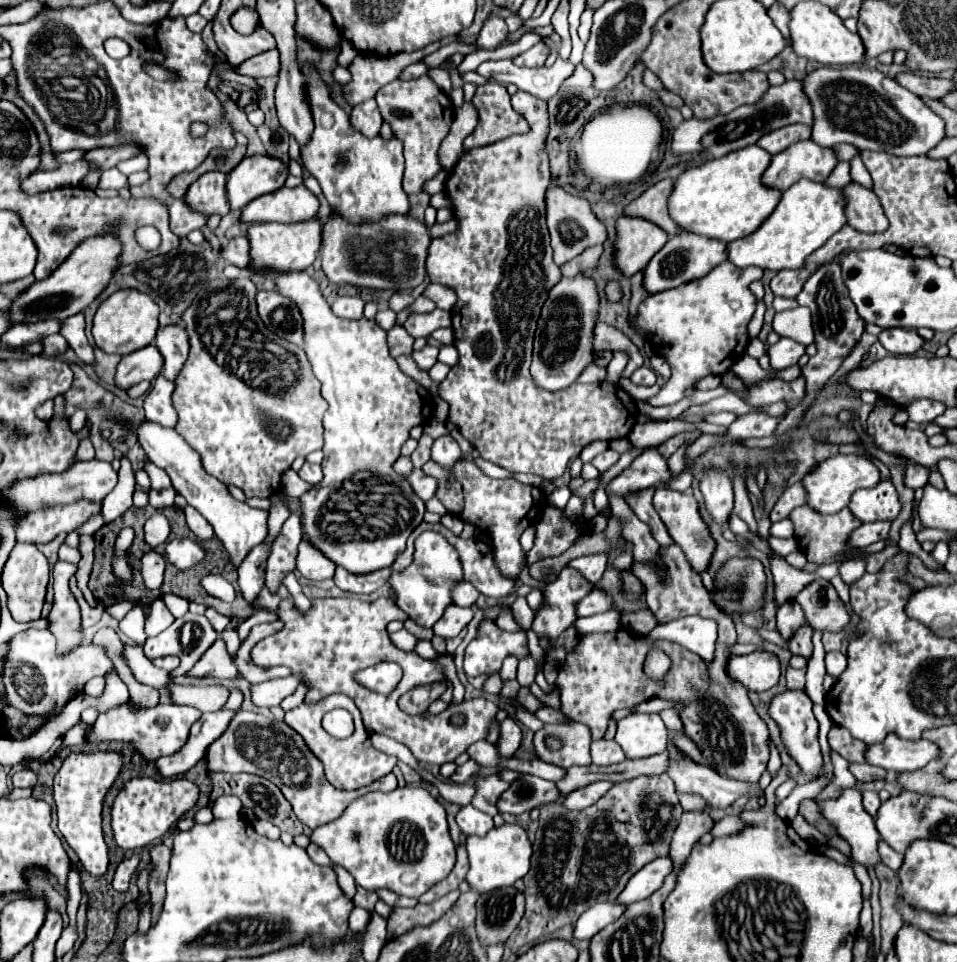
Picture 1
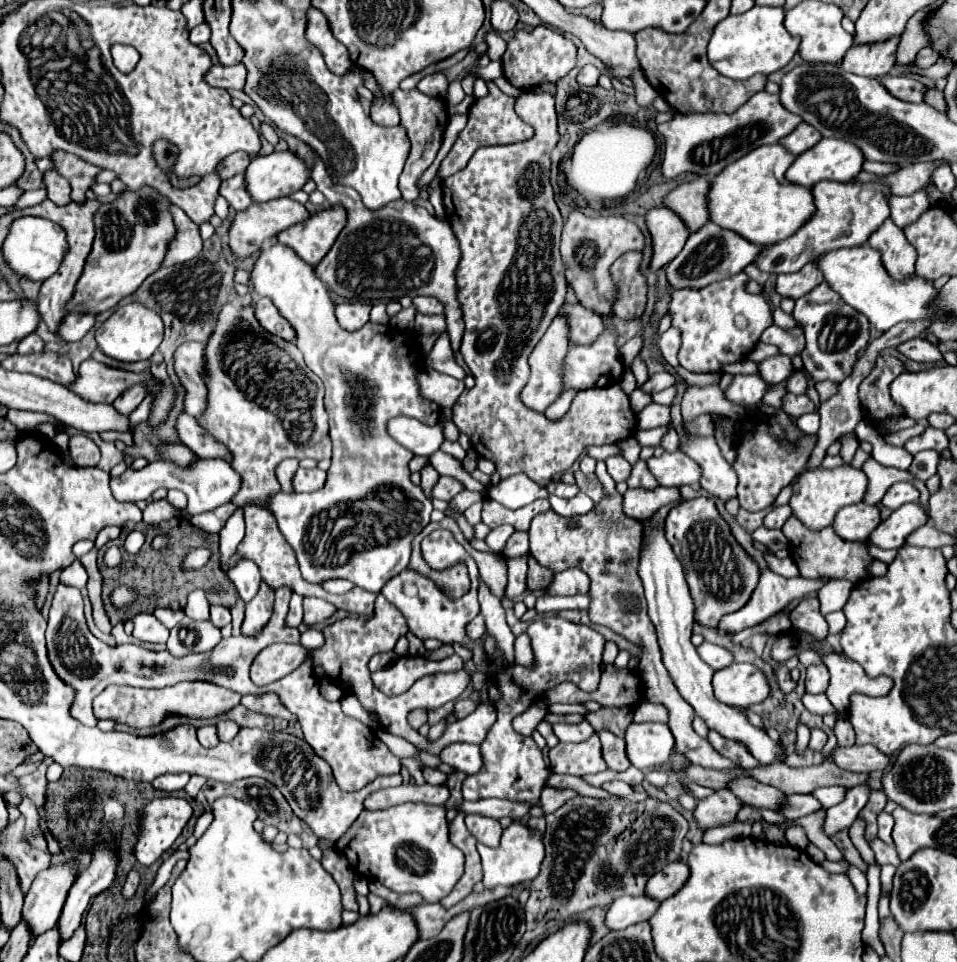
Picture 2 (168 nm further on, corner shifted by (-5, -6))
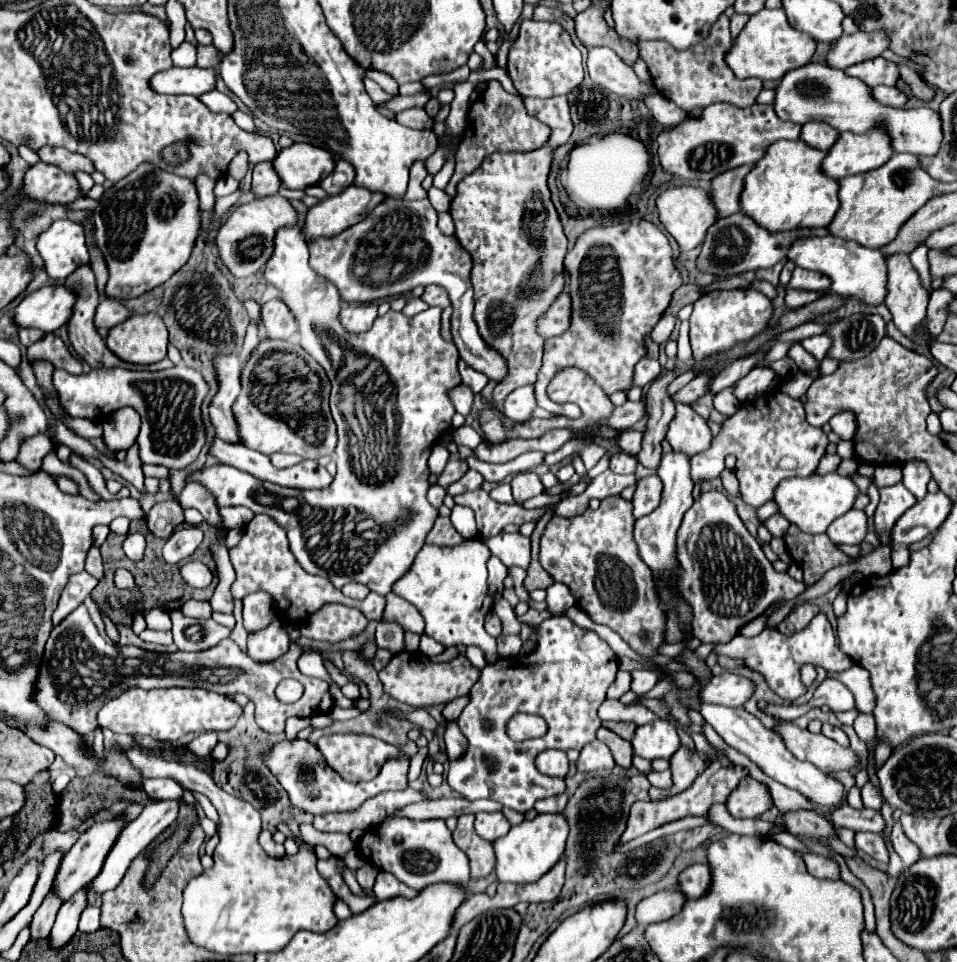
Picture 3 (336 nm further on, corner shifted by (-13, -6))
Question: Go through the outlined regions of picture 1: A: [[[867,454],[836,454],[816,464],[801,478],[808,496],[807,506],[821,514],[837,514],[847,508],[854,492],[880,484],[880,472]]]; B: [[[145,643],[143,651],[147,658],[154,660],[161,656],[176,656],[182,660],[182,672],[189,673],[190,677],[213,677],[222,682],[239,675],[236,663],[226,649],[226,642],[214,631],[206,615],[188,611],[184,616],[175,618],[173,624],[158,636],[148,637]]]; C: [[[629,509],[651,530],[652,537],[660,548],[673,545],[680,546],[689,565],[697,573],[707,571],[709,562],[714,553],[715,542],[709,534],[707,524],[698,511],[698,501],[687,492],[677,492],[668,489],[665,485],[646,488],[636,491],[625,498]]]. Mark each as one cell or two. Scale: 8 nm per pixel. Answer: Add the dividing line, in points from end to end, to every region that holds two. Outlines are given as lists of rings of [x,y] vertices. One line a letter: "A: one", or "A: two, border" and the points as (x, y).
A: one
B: two, border (218, 636), (193, 664), (189, 672)
C: two, border (656, 487), (652, 495), (652, 505), (665, 526), (670, 539), (675, 544)

